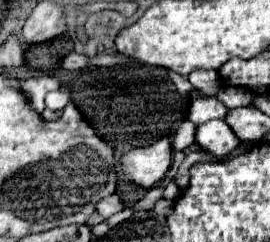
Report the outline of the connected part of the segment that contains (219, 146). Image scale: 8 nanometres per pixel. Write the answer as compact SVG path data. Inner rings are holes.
M206 121L202 125L198 125L198 131L196 131L196 143L210 151L212 155L216 157L224 157L228 155L232 149L238 147L240 139L232 133L232 129L224 123L224 121Z

